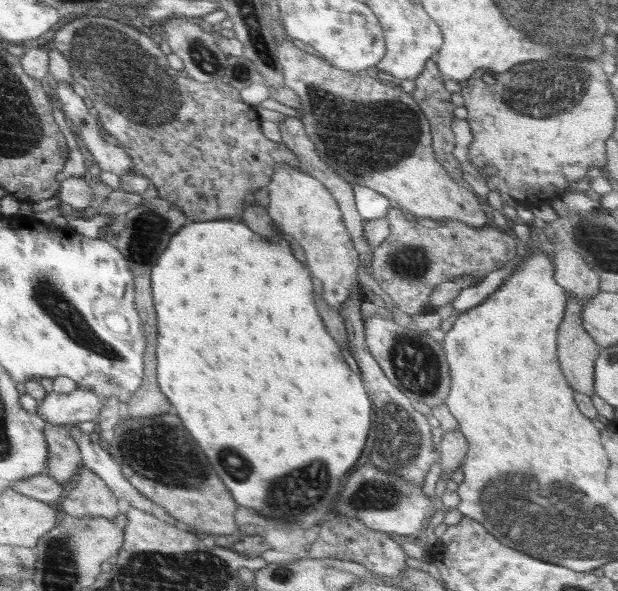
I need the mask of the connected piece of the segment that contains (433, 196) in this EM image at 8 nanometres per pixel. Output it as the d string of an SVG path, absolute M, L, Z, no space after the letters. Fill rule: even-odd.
M289 38L280 42L276 49L286 81L284 86L296 92L300 98L302 122L307 136L315 145L321 162L331 167L343 181L351 182L352 186L359 184L375 190L392 205L407 209L417 217L439 222L453 219L476 228L489 225L489 218L480 208L482 199L465 184L453 182L437 161L432 149L429 121L410 93L403 91L397 84L385 84L376 76L367 74L359 77L351 71L335 68L329 61L299 49Z

